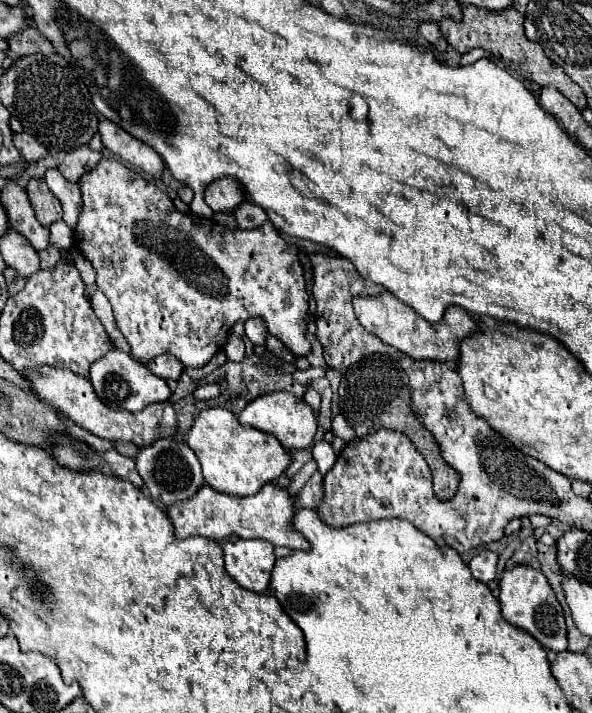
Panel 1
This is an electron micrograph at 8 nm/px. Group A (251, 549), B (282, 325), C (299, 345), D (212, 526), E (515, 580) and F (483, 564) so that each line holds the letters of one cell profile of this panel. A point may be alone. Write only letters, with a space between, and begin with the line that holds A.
A
B C
D
E
F

